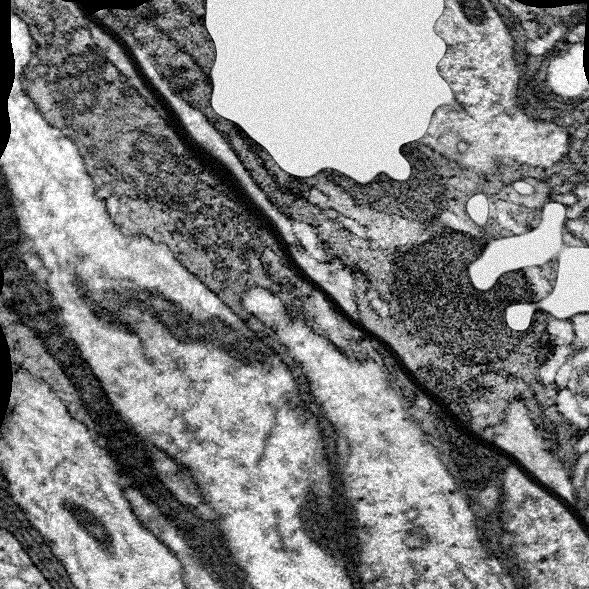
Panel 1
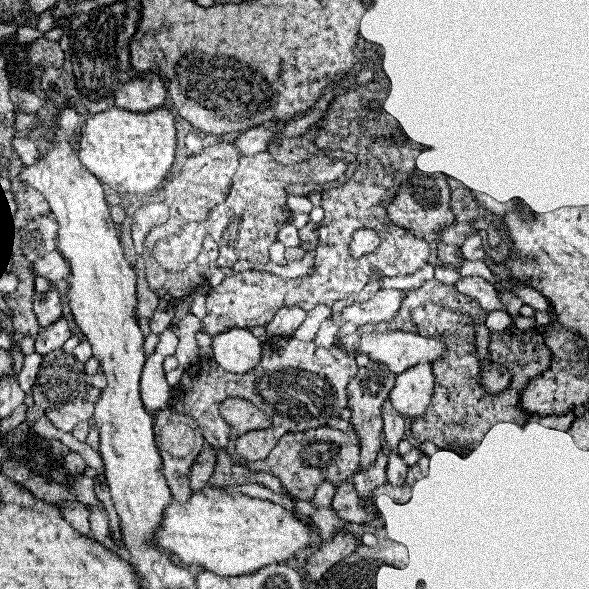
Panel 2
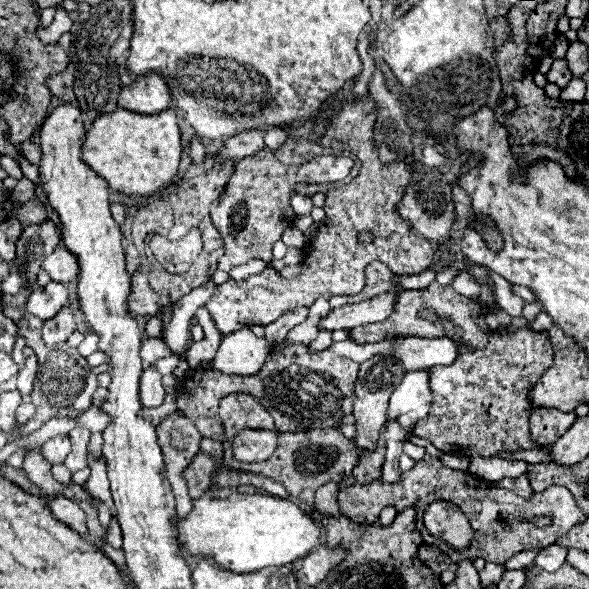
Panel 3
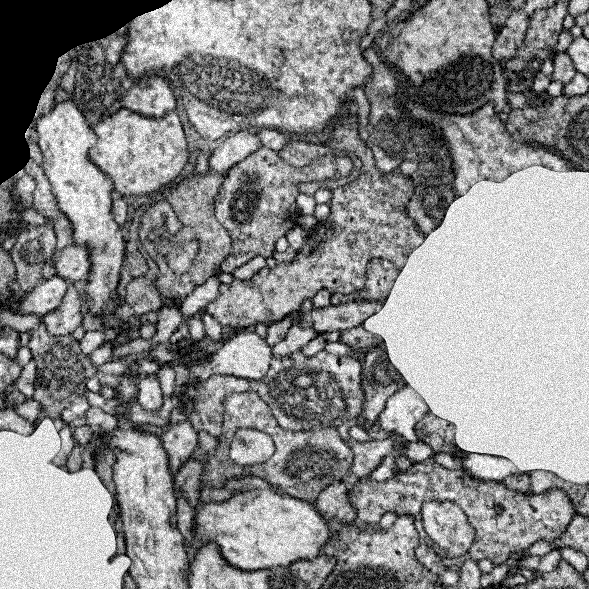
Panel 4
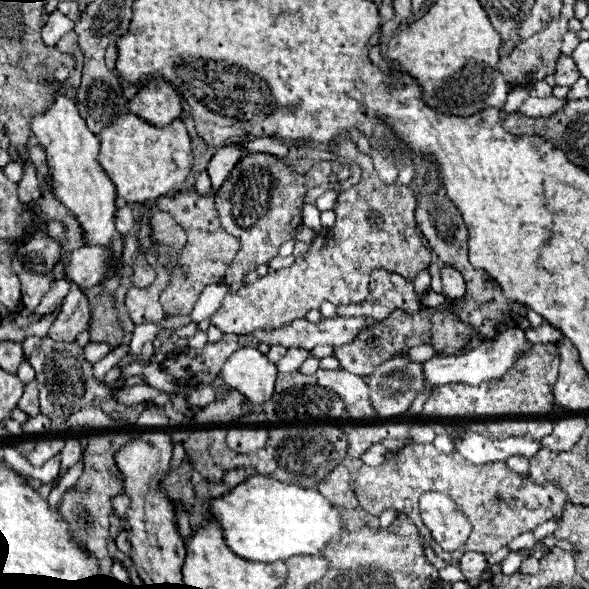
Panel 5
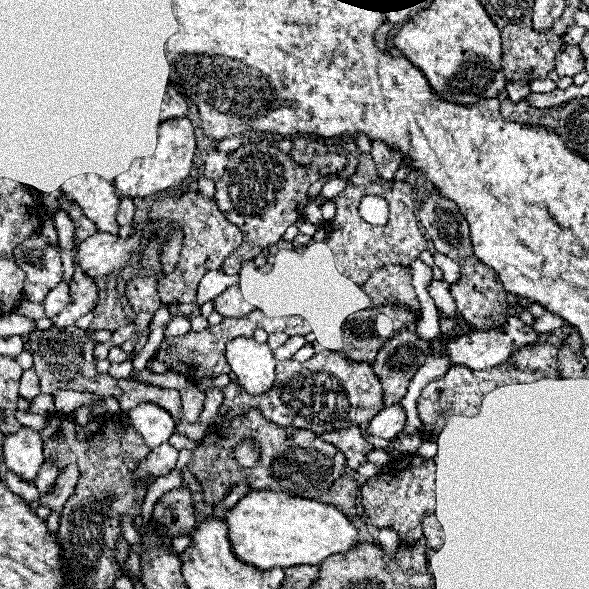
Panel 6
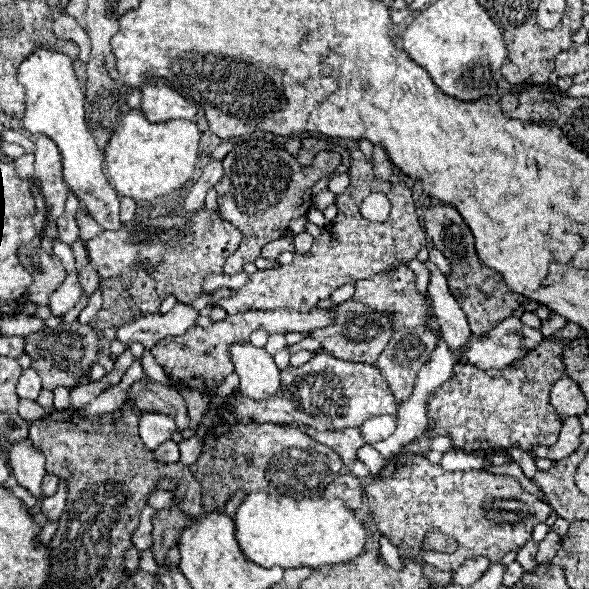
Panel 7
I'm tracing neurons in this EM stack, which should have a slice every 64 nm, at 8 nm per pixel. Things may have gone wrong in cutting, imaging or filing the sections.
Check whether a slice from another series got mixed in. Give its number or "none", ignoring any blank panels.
1

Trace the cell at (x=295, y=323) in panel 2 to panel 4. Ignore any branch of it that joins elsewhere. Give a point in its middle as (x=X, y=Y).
(x=276, y=332)

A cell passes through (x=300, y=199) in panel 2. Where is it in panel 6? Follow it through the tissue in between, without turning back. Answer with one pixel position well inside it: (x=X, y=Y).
(x=313, y=212)

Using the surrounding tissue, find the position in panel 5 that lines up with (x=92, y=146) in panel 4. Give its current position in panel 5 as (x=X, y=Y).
(x=93, y=151)

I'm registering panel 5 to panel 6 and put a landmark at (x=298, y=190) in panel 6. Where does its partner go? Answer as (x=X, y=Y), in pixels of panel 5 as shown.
(x=299, y=197)

